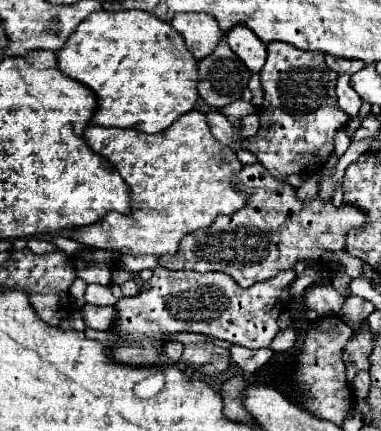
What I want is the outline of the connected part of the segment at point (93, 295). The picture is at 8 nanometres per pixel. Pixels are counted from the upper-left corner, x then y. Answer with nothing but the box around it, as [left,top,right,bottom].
[85,284,117,306]

